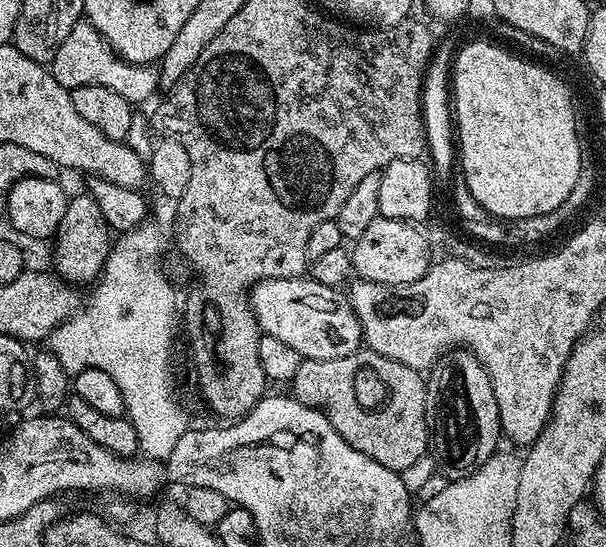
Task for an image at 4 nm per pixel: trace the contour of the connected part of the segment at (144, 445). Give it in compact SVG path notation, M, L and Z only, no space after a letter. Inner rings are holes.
M151 224L120 233L114 239L102 274L94 283L91 303L79 313L62 322L50 336L50 353L61 360L61 368L74 376L85 368L101 368L121 388L127 405L126 417L137 428L139 448L147 460L166 460L182 434L189 429L183 406L175 402L175 386L171 383L171 349L175 346L175 290L159 267L159 234Z

